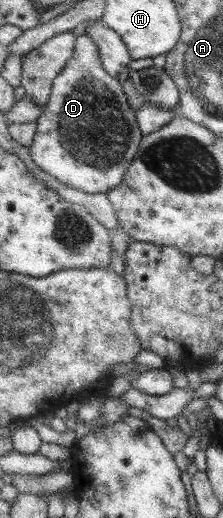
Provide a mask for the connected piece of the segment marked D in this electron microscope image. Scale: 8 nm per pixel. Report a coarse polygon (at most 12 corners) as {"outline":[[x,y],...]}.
{"outline":[[88,34],[29,146],[85,194],[121,185],[143,136]]}

